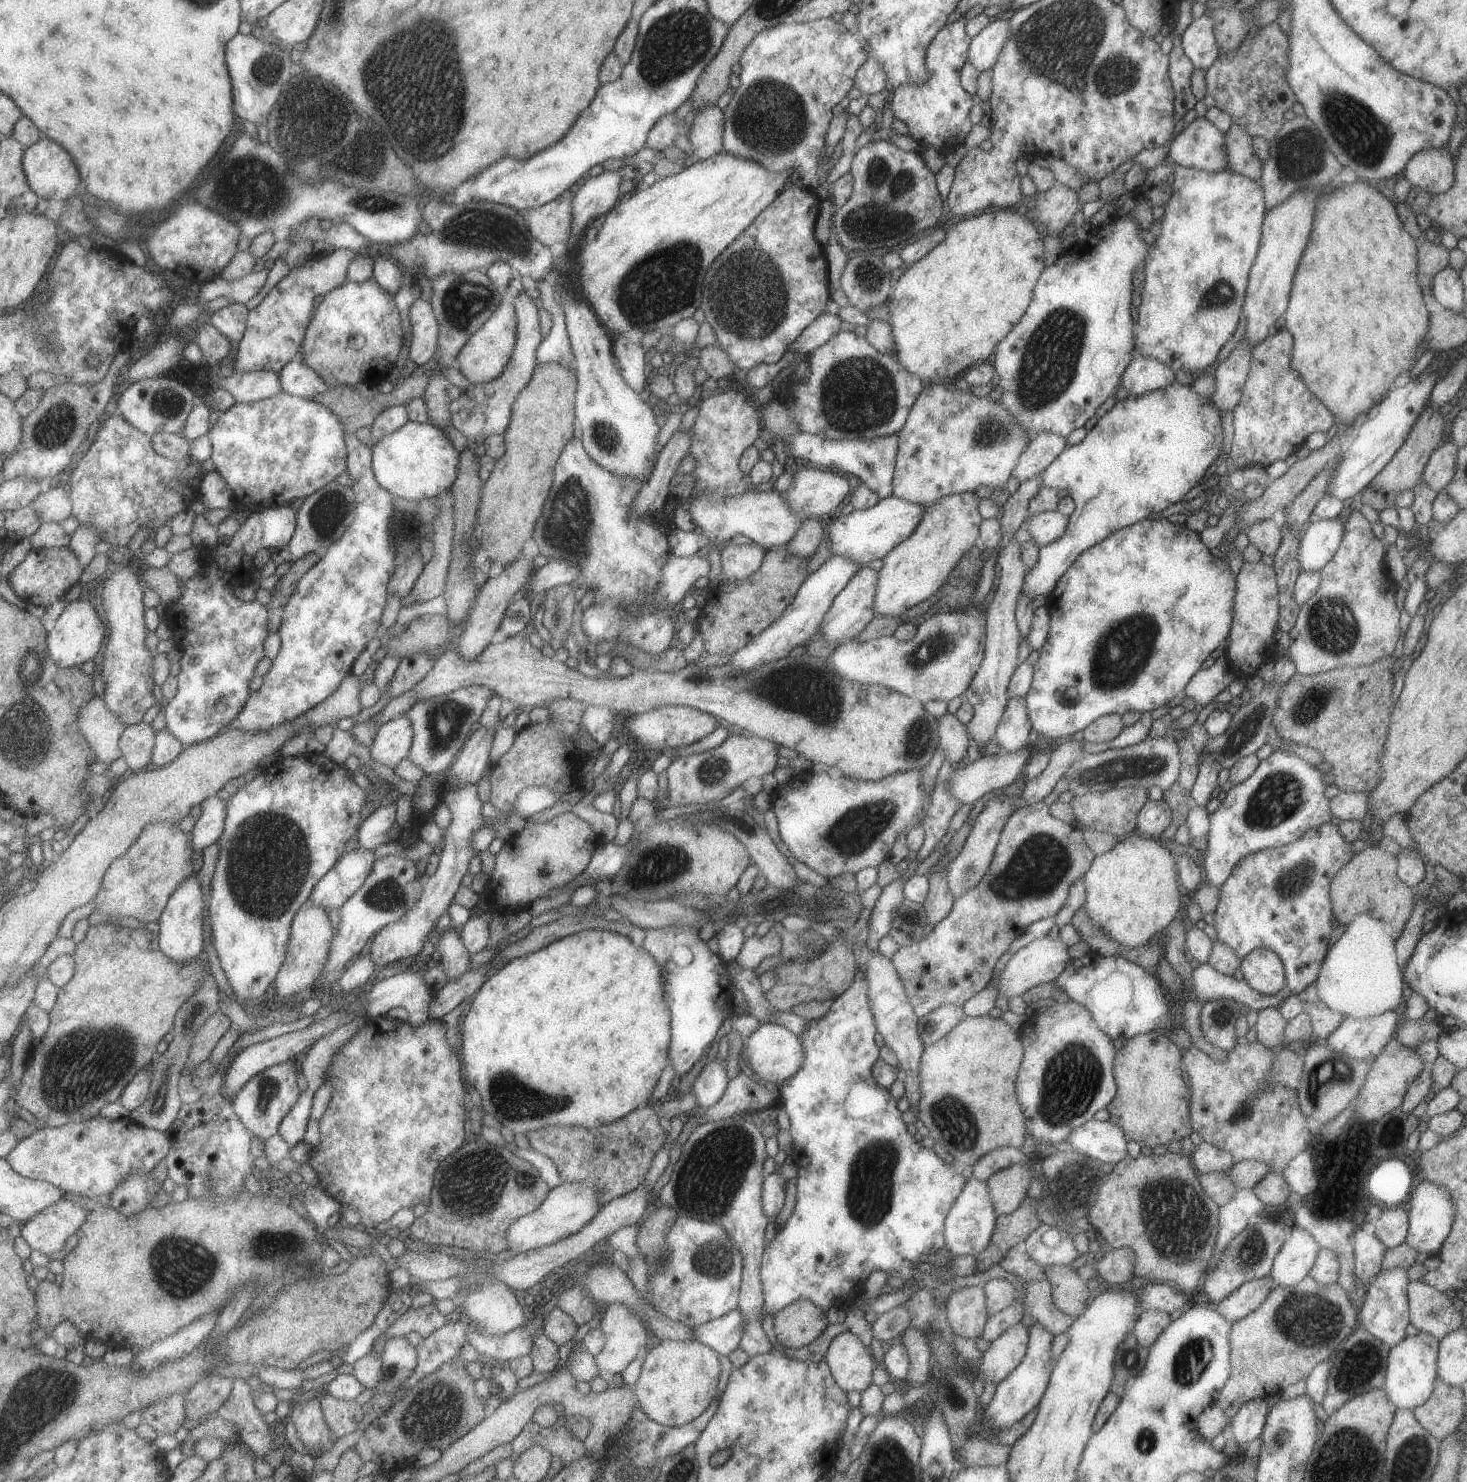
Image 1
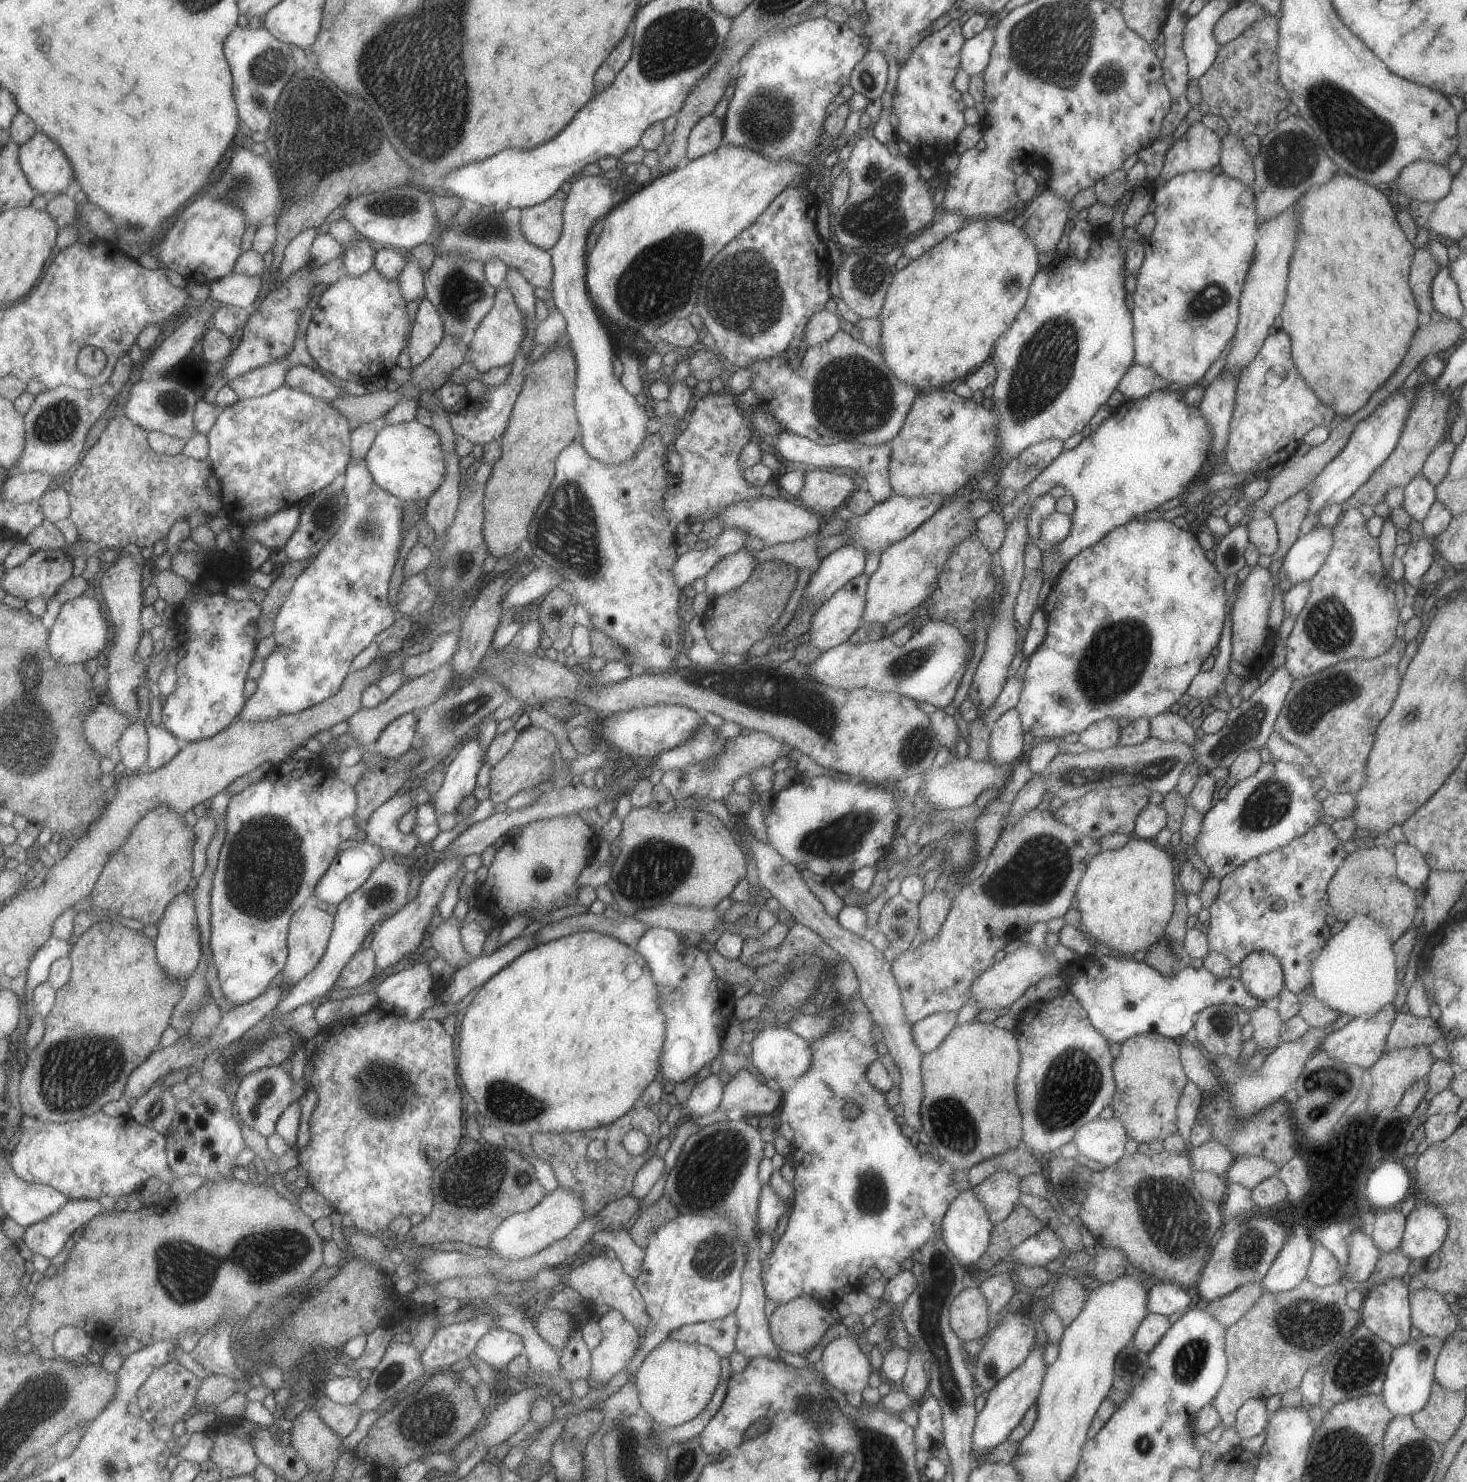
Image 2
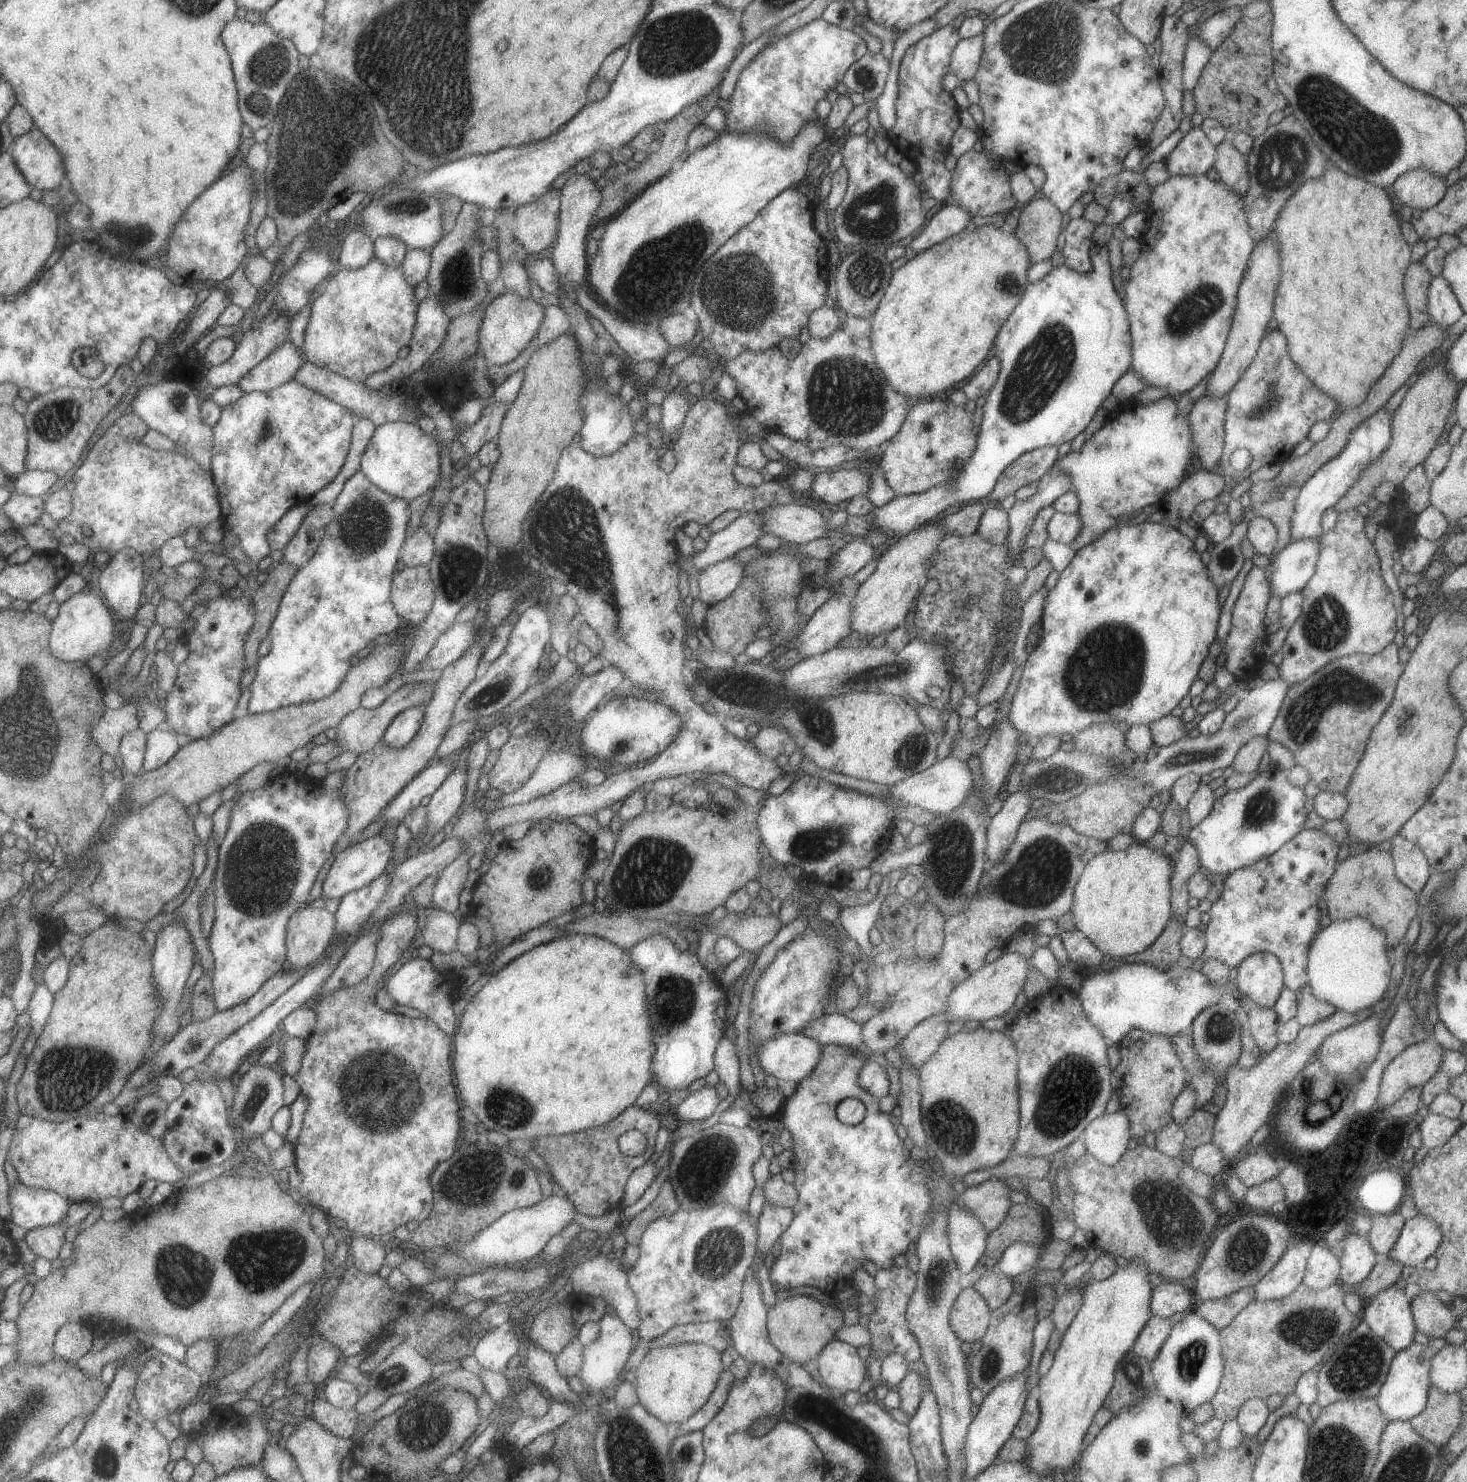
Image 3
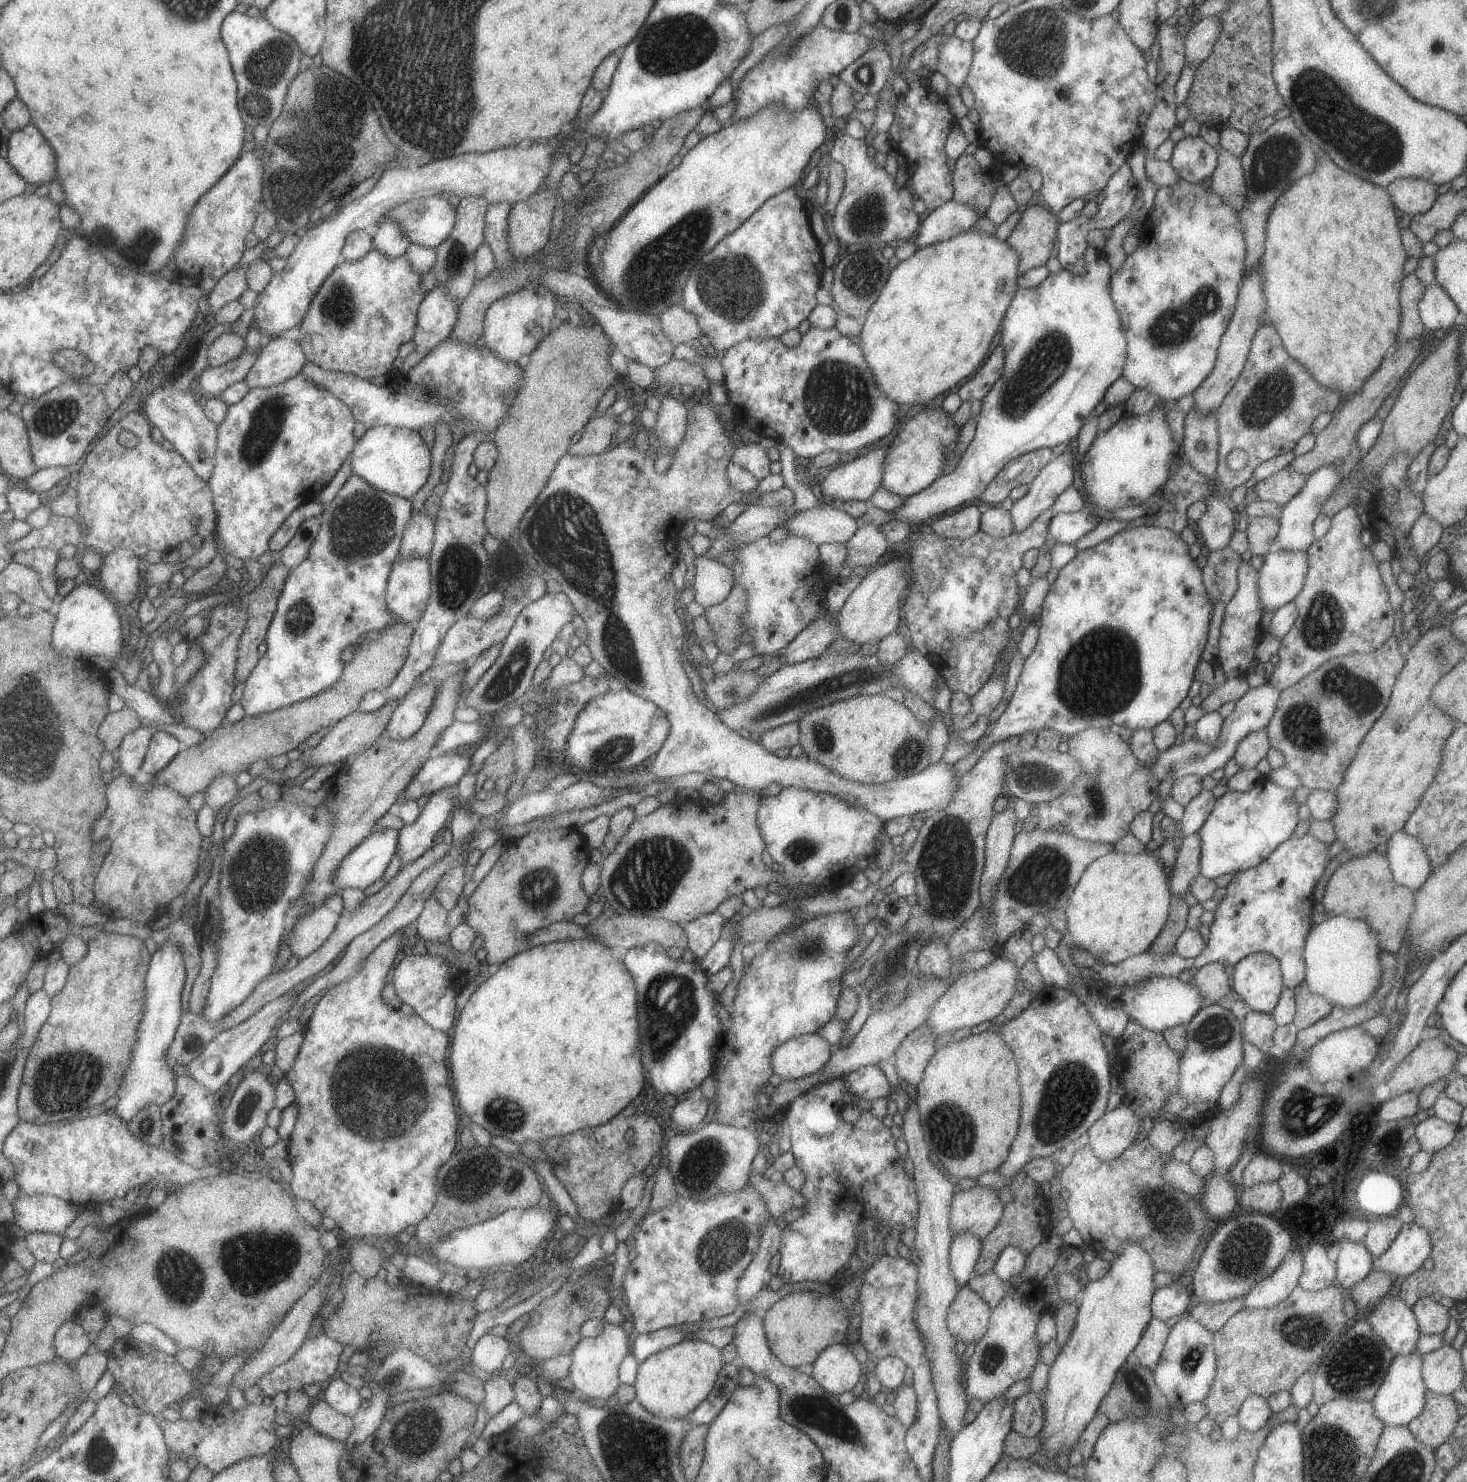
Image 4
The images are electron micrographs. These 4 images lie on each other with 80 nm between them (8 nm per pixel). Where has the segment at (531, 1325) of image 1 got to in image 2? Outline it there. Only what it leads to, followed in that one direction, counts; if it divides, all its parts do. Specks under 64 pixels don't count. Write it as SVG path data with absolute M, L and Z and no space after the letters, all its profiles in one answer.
M494 1327L481 1338L476 1351L496 1370L504 1372L514 1358L526 1354L526 1341L520 1333Z

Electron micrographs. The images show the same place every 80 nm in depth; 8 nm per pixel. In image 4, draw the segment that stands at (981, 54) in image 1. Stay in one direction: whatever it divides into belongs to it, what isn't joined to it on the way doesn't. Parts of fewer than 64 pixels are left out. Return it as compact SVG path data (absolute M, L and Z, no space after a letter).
M955 35L947 36L939 56L940 71L949 84L959 89L965 84L973 63L973 41L965 41Z

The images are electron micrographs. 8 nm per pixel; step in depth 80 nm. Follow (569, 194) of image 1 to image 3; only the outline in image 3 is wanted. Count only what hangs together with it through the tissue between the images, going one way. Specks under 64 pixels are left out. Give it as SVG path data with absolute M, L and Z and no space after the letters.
M554 189L538 202L516 210L518 218L515 236L528 254L542 254L556 240L559 230L562 193Z

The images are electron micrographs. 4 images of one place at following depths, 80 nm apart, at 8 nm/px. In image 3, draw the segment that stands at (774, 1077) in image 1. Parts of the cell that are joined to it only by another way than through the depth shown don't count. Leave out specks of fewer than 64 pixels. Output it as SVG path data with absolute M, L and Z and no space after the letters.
M802 1032L780 1033L757 1048L755 1061L761 1064L766 1075L799 1083L818 1064L821 1046Z

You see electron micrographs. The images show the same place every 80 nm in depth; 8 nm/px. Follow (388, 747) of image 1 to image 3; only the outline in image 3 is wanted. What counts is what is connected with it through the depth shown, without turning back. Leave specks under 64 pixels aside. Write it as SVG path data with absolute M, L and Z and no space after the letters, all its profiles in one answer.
M427 706L414 707L398 716L388 729L384 742L397 749L408 747L422 730L426 708Z

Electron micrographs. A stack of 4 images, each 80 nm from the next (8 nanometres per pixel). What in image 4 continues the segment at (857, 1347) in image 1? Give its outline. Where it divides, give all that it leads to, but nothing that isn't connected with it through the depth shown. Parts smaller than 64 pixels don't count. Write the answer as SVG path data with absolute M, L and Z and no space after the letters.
M836 1343L825 1348L813 1362L816 1382L831 1395L850 1391L864 1381L865 1368L854 1356L851 1346Z

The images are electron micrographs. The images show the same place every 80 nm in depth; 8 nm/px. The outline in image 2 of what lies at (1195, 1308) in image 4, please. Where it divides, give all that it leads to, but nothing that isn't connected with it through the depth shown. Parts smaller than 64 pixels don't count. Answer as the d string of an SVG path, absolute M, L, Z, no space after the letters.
M1246 1283L1229 1295L1206 1302L1204 1308L1225 1327L1238 1322L1264 1294L1262 1283Z

